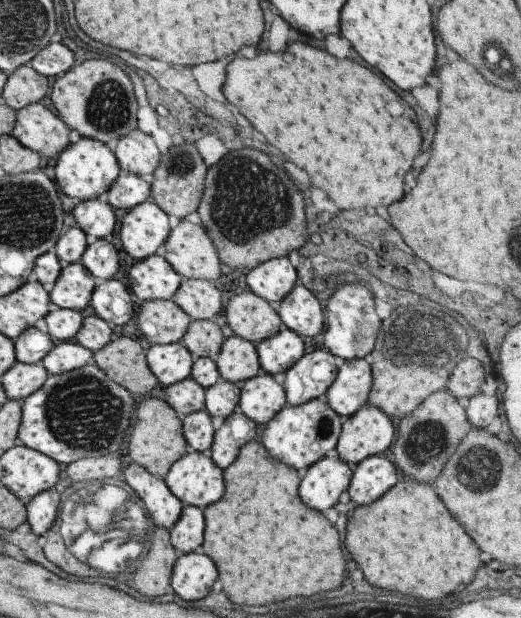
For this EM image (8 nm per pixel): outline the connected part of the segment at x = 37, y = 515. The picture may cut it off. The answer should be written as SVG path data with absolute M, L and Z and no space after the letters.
M55 488L42 491L26 503L27 521L31 531L38 537L46 536L56 525L57 512L61 504L61 494Z

